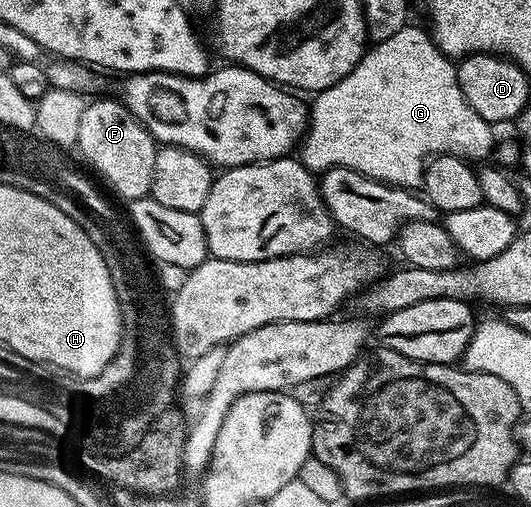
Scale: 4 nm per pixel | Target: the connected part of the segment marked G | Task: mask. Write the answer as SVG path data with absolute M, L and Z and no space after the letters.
M409 23L390 38L371 46L345 79L313 98L308 127L298 151L301 164L314 173L342 166L388 185L415 190L423 184L424 167L433 156L484 161L493 154L494 127L475 114L466 101L458 85L455 62L437 48L425 28L414 25Z

